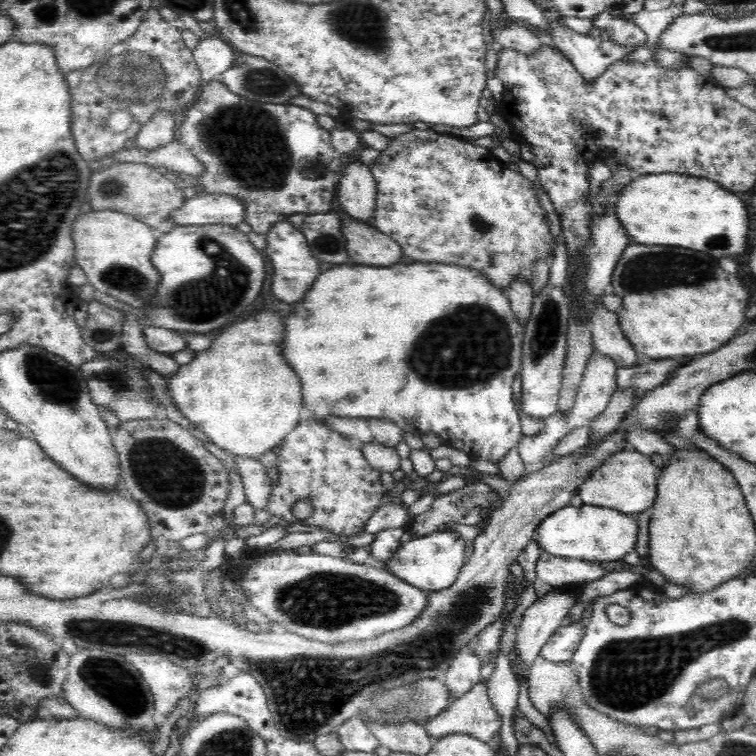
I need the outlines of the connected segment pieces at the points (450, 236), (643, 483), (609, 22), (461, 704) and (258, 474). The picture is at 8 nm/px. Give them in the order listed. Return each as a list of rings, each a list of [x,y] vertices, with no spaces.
[[[412,129],[407,134],[390,138],[392,143],[374,160],[371,171],[376,181],[378,194],[376,196],[376,207],[374,208],[374,219],[372,224],[382,233],[388,234],[390,238],[402,246],[402,254],[406,254],[412,260],[418,262],[448,262],[452,266],[468,266],[474,270],[480,270],[494,286],[498,287],[504,294],[508,295],[510,284],[514,282],[516,275],[523,275],[524,280],[532,282],[532,268],[538,260],[550,262],[556,242],[550,233],[550,222],[545,219],[546,211],[540,205],[538,193],[534,189],[534,182],[525,178],[520,171],[511,170],[508,164],[500,162],[491,154],[491,149],[464,142],[461,138],[446,136],[434,130]]]
[[[626,448],[616,454],[610,455],[598,466],[597,470],[591,472],[590,477],[579,487],[578,496],[582,498],[583,504],[599,507],[610,507],[621,511],[622,514],[643,515],[648,513],[658,496],[658,478],[657,466],[652,463],[652,459],[635,448]]]
[[[604,11],[593,20],[596,34],[619,44],[620,46],[634,46],[644,48],[646,33],[634,22],[621,19],[617,12]]]
[[[484,683],[475,684],[444,712],[429,718],[425,731],[438,739],[456,732],[474,735],[484,742],[494,738],[502,728],[502,717],[490,703],[487,690]]]
[[[233,455],[232,458],[244,483],[246,502],[252,503],[254,508],[266,510],[270,492],[272,492],[272,482],[267,476],[264,465],[260,463],[260,459],[254,460]]]

